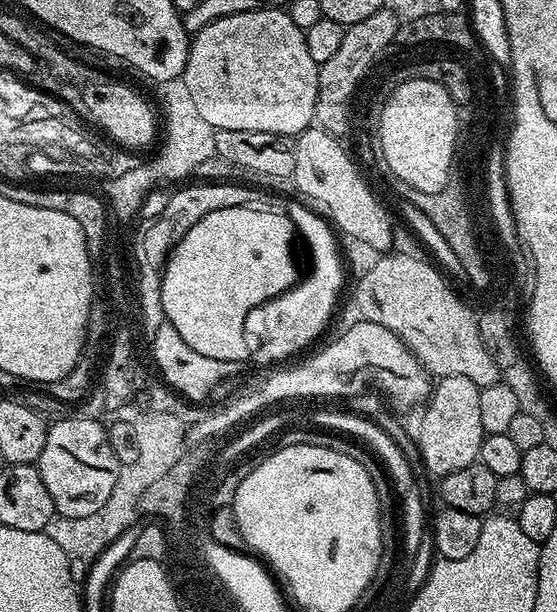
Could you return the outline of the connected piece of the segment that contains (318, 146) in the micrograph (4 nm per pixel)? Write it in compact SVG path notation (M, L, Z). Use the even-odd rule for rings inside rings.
M319 126L308 128L295 137L291 183L294 188L296 184L297 190L301 192L299 195L306 196L304 198L307 201L322 210L323 215L341 233L344 231L346 235L361 240L366 247L373 248L376 254L387 253L393 247L392 220L340 143L337 137Z

